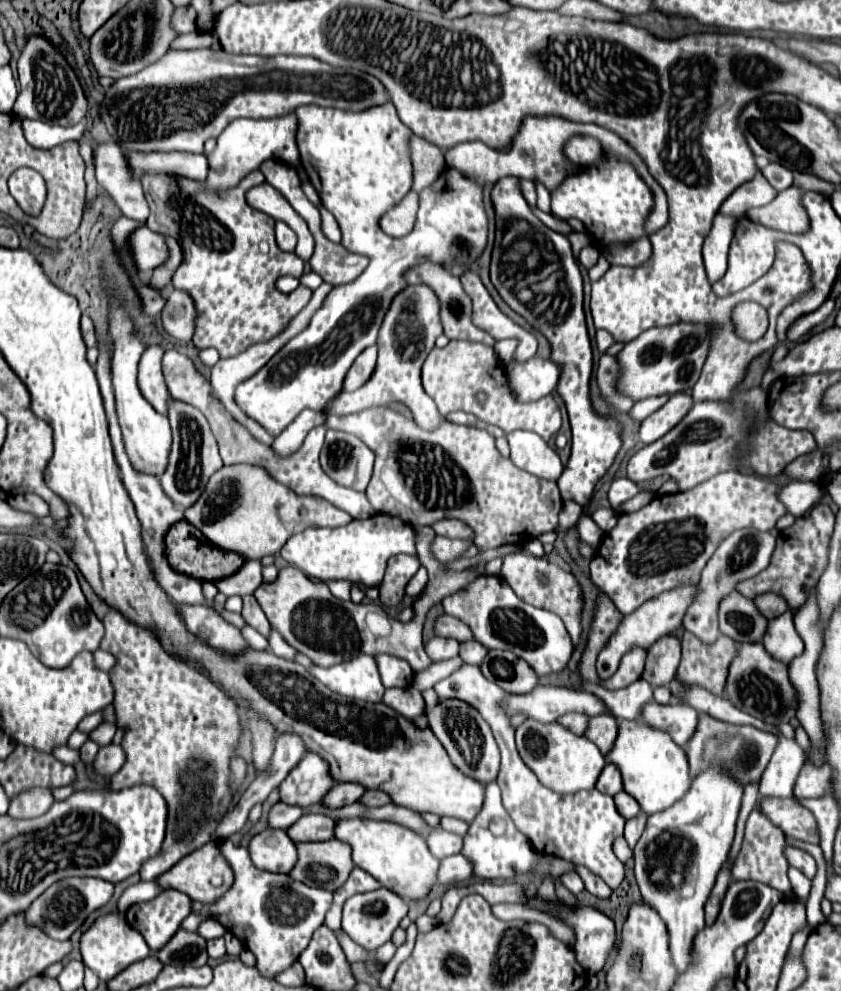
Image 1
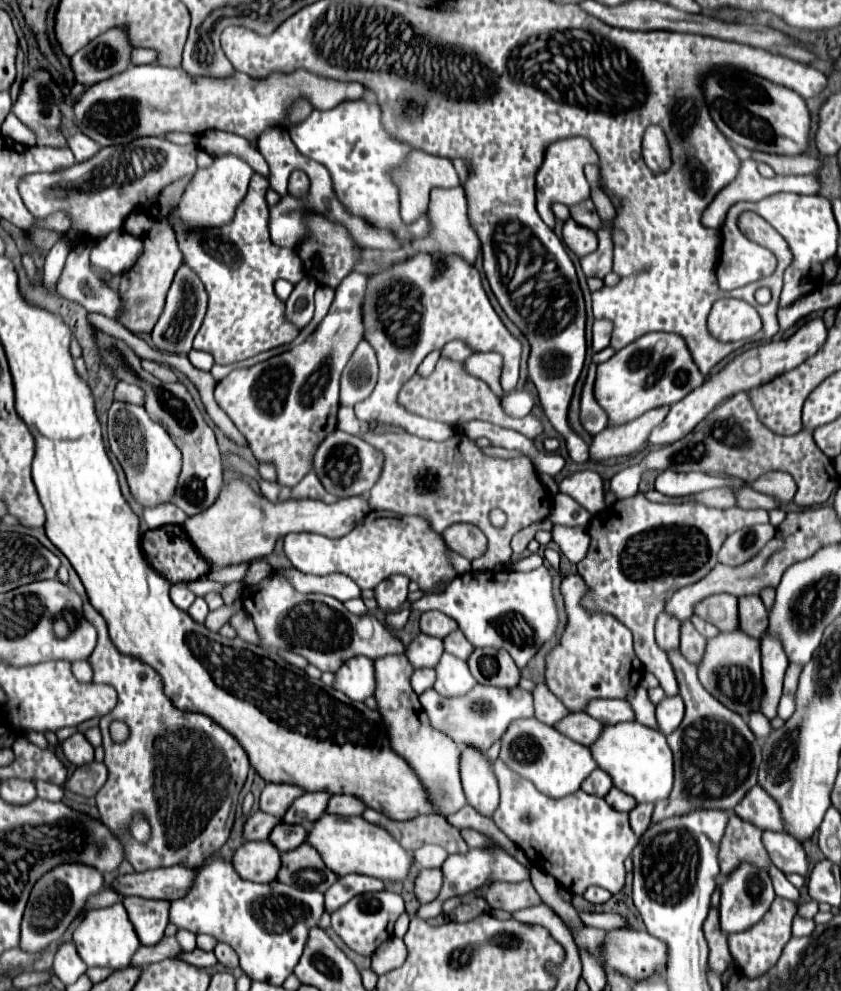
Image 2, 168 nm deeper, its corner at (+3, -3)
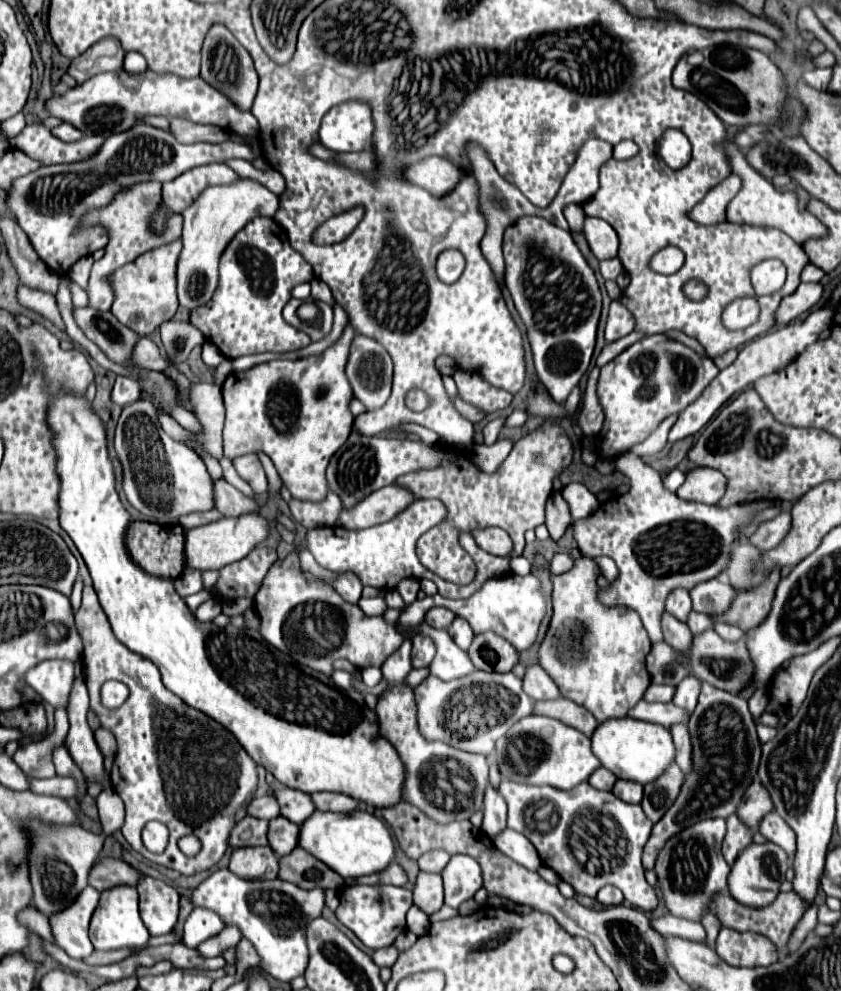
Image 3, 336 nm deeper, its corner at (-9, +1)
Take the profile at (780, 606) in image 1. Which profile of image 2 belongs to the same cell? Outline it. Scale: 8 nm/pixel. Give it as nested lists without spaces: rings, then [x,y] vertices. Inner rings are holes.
[[[743,596],[739,598],[739,624],[741,632],[751,638],[763,638],[769,628],[769,612],[759,596]]]

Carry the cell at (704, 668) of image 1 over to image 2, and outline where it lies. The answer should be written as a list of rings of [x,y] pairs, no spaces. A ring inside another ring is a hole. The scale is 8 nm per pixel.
[[[691,622],[681,624],[681,654],[697,666],[699,660],[703,660],[703,650],[707,646],[707,640],[693,628]]]

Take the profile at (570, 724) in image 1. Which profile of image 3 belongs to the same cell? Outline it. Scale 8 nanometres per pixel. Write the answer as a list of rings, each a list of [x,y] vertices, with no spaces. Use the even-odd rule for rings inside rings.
[[[531,664],[525,668],[523,690],[527,690],[527,696],[531,696],[533,700],[553,700],[561,696],[555,682],[539,664]]]

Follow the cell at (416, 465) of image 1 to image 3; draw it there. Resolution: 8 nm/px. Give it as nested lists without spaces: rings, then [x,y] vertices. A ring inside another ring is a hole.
[[[545,420],[539,428],[515,442],[511,454],[495,474],[479,470],[469,450],[451,448],[457,454],[453,464],[429,472],[413,472],[401,476],[397,482],[409,488],[417,498],[437,498],[447,508],[447,520],[419,538],[417,554],[421,564],[453,584],[467,585],[473,581],[476,566],[459,544],[459,535],[477,528],[499,526],[507,530],[515,542],[515,556],[525,548],[523,534],[545,522],[545,502],[553,492],[553,480],[571,464],[573,442],[569,434],[553,420]]]

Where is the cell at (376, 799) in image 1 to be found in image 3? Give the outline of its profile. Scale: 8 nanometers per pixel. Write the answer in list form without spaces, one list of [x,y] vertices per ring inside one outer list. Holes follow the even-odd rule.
[[[315,792],[311,794],[311,800],[321,812],[353,812],[357,808],[357,802],[353,798],[337,792]]]

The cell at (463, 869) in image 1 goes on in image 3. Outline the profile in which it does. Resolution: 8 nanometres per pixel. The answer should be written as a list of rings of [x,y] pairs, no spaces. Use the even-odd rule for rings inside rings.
[[[419,872],[413,888],[413,904],[425,914],[433,914],[443,906],[443,880],[439,874]]]

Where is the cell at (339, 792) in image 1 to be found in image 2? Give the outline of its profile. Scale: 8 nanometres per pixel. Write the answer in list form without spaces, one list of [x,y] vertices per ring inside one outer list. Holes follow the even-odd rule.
[[[307,792],[301,798],[297,798],[283,816],[283,822],[287,824],[303,824],[303,826],[313,826],[325,812],[327,812],[327,802],[331,800],[329,792]]]

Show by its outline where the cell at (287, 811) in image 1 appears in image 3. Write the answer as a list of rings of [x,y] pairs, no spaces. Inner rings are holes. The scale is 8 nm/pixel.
[[[243,818],[239,820],[229,834],[231,848],[243,846],[267,846],[267,820],[259,818]]]

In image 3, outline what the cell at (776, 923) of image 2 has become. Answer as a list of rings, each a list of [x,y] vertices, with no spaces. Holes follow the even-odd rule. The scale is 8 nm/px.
[[[725,892],[725,894],[715,894],[715,898],[711,898],[711,902],[707,904],[707,912],[713,912],[721,920],[721,924],[727,928],[733,928],[737,932],[757,932],[757,934],[767,936],[769,940],[777,944],[781,954],[787,954],[787,940],[795,924],[803,916],[805,904],[795,892],[785,892],[785,894],[781,892],[771,906],[765,906],[765,910],[751,910],[751,906],[739,906],[739,902],[735,902],[731,894]]]

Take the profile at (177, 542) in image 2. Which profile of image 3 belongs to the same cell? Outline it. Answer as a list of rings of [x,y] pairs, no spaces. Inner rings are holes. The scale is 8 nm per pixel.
[[[133,520],[127,530],[127,550],[135,558],[135,564],[151,576],[175,580],[185,570],[185,530],[181,526],[159,526],[151,522]]]

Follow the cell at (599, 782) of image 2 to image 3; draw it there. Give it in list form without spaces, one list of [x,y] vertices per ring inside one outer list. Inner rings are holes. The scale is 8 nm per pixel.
[[[599,768],[599,770],[595,770],[593,774],[591,774],[591,778],[589,778],[589,784],[593,786],[593,788],[597,788],[597,790],[611,790],[613,788],[613,784],[615,784],[615,774],[613,772],[609,772],[607,768]]]

